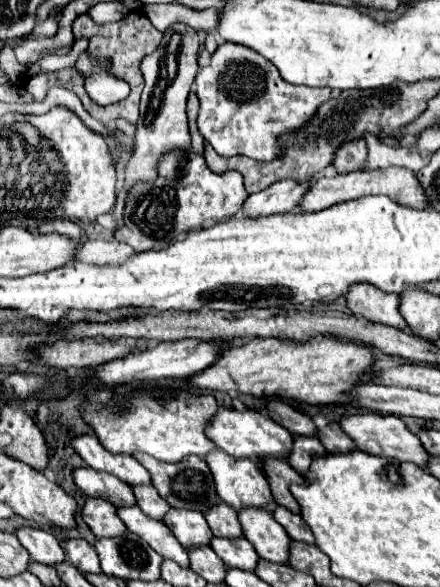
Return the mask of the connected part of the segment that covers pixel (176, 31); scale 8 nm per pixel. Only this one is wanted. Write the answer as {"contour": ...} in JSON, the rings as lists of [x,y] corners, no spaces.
{"contour":[[[174,23],[170,29],[164,31],[164,39],[160,47],[142,61],[142,75],[144,75],[144,91],[140,103],[140,119],[136,123],[136,147],[130,163],[124,167],[124,185],[118,193],[118,207],[116,207],[116,225],[122,225],[122,211],[124,199],[132,185],[140,181],[156,179],[156,165],[160,155],[168,153],[170,149],[188,149],[190,147],[190,133],[188,133],[188,119],[186,119],[186,97],[198,73],[196,63],[198,51],[198,35],[192,27],[184,23]]]}

